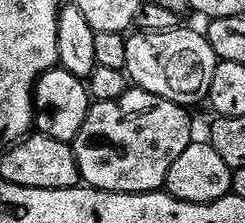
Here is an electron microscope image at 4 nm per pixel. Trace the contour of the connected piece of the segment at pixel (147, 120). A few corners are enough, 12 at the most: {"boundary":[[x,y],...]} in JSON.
{"boundary":[[134,85],[94,100],[80,180],[160,190],[193,142],[184,104]]}

